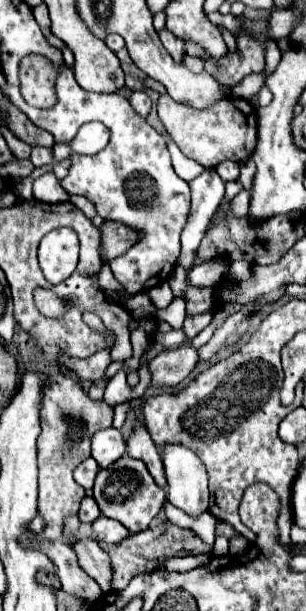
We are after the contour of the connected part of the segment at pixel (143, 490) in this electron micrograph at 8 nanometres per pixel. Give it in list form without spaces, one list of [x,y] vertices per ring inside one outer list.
[[[126,454],[120,460],[116,460],[114,464],[110,464],[108,468],[102,468],[98,472],[92,490],[94,490],[94,500],[96,500],[102,516],[118,520],[130,532],[146,530],[166,500],[164,490],[158,484],[154,484],[152,476],[148,474],[142,460],[134,460]]]

